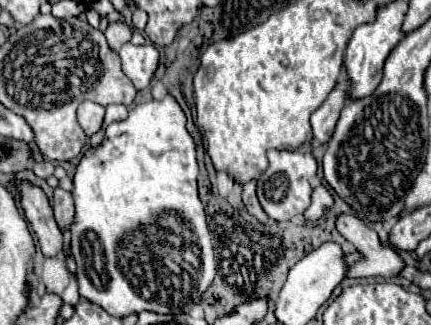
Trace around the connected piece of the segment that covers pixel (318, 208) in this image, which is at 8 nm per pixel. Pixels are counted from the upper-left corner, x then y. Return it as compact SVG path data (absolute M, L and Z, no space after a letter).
M317 173L311 180L315 189L311 195L310 207L303 215L305 215L307 221L317 221L317 219L321 219L325 215L327 209L333 206L333 196L318 179Z

